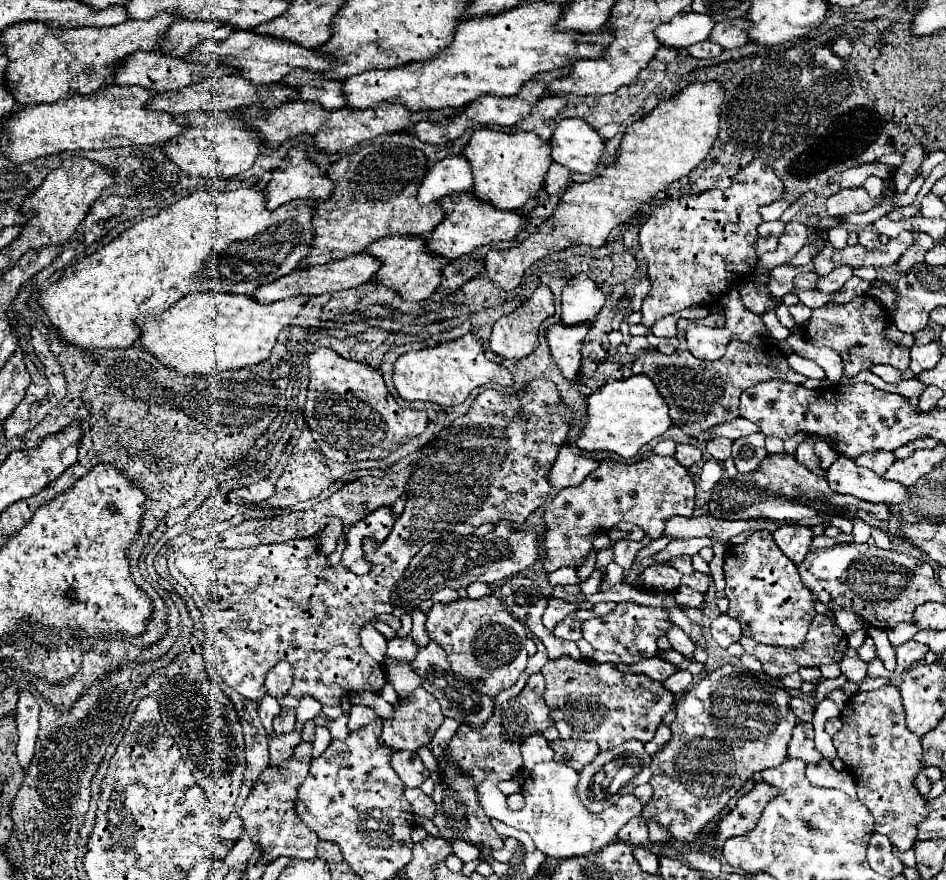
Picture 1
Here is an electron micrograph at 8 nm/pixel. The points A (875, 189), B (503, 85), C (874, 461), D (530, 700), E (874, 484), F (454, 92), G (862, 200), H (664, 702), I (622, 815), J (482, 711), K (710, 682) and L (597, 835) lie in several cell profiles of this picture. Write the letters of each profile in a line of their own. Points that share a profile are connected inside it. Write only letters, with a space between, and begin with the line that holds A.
A
B F
C
D
E
G
H
I L
J
K

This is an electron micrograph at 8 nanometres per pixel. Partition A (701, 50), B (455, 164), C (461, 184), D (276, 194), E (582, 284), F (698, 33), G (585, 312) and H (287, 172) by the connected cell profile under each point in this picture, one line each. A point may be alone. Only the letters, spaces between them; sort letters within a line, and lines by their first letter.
A
B C
D H
E G
F

